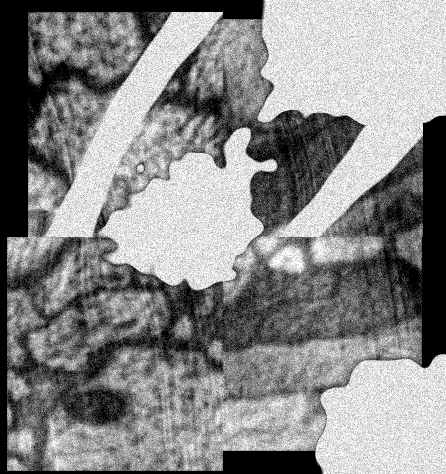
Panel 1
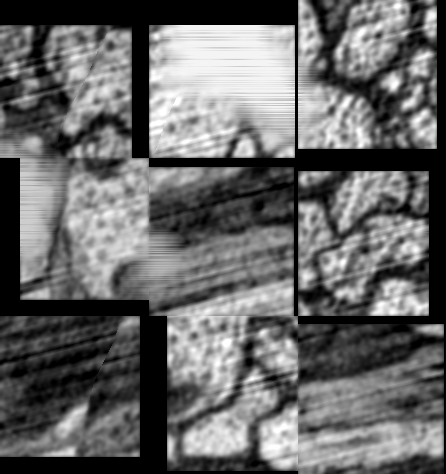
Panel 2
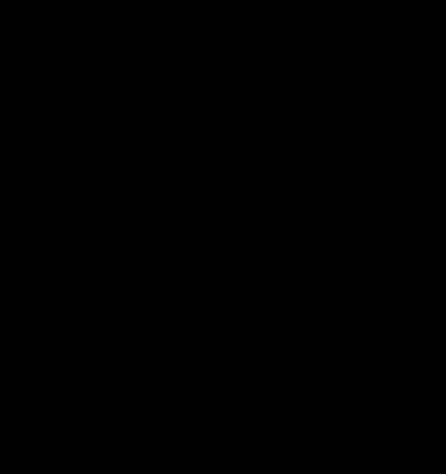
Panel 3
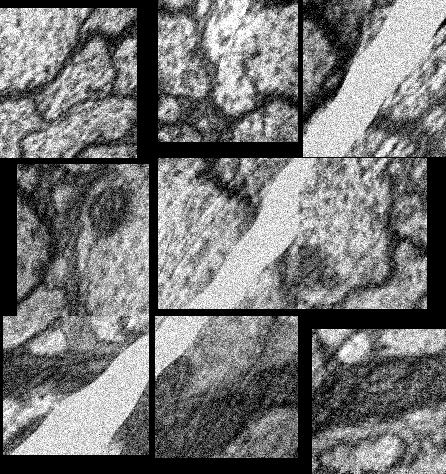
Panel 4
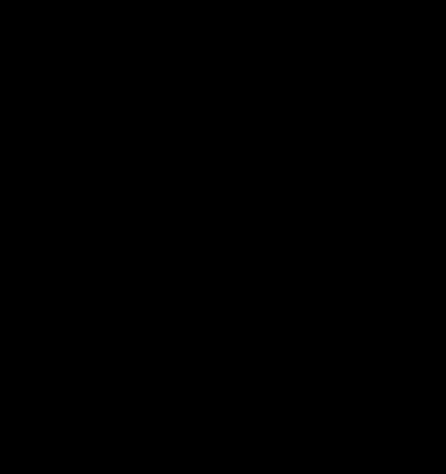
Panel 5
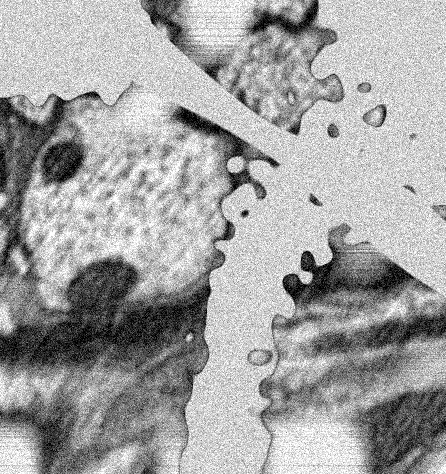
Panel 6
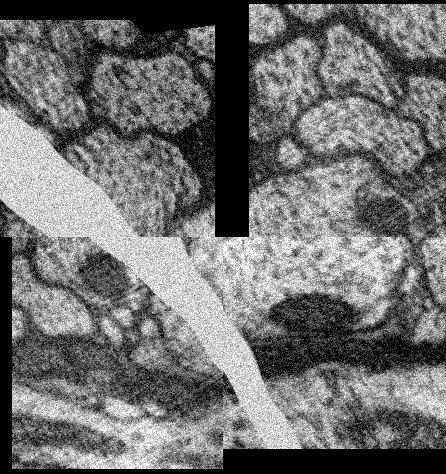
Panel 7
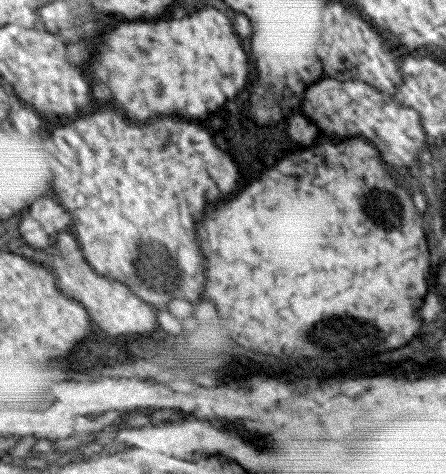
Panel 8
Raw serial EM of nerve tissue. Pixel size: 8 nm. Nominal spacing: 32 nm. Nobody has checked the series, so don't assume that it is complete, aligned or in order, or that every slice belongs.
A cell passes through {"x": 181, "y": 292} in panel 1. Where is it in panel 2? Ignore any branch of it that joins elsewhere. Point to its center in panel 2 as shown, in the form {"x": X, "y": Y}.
{"x": 1, "y": 43}

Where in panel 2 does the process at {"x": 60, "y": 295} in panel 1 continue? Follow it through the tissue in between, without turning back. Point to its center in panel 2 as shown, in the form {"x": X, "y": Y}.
{"x": 378, "y": 182}

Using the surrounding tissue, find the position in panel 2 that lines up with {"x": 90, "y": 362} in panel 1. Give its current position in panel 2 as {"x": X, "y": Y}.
{"x": 365, "y": 294}

